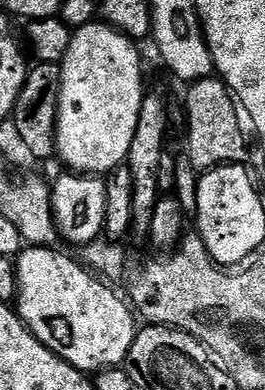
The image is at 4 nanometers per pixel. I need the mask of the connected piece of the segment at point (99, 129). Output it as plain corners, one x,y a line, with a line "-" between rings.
102,22
72,31
69,50
59,65
61,86
55,127
55,151
70,171
102,177
126,161
145,95
143,64
135,48
136,41

